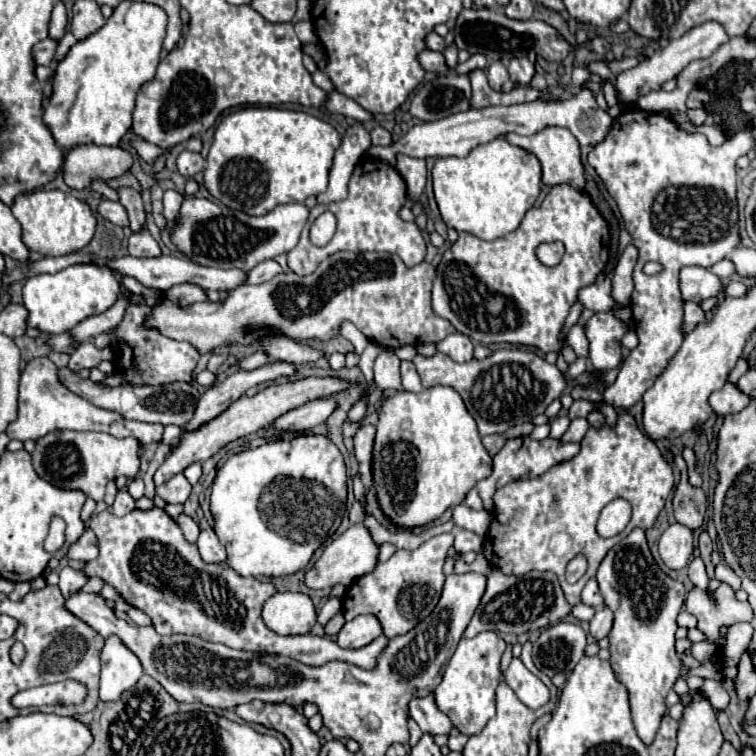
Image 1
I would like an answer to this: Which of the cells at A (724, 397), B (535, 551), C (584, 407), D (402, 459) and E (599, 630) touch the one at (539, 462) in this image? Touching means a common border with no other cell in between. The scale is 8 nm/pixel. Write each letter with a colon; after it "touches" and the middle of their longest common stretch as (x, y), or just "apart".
A: apart
B: touches (533, 477)
C: apart
D: touches (489, 473)
E: apart

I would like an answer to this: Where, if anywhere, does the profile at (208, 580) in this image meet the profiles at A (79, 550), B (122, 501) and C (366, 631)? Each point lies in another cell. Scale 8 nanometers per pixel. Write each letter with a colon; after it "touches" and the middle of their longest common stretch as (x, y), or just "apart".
A: touches (96, 541)
B: touches (123, 515)
C: touches (360, 646)

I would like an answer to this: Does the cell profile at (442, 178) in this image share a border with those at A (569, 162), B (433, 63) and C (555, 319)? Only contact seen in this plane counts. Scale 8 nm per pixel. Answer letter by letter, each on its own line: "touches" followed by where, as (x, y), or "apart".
A: touches (529, 152)
B: apart
C: touches (500, 236)

